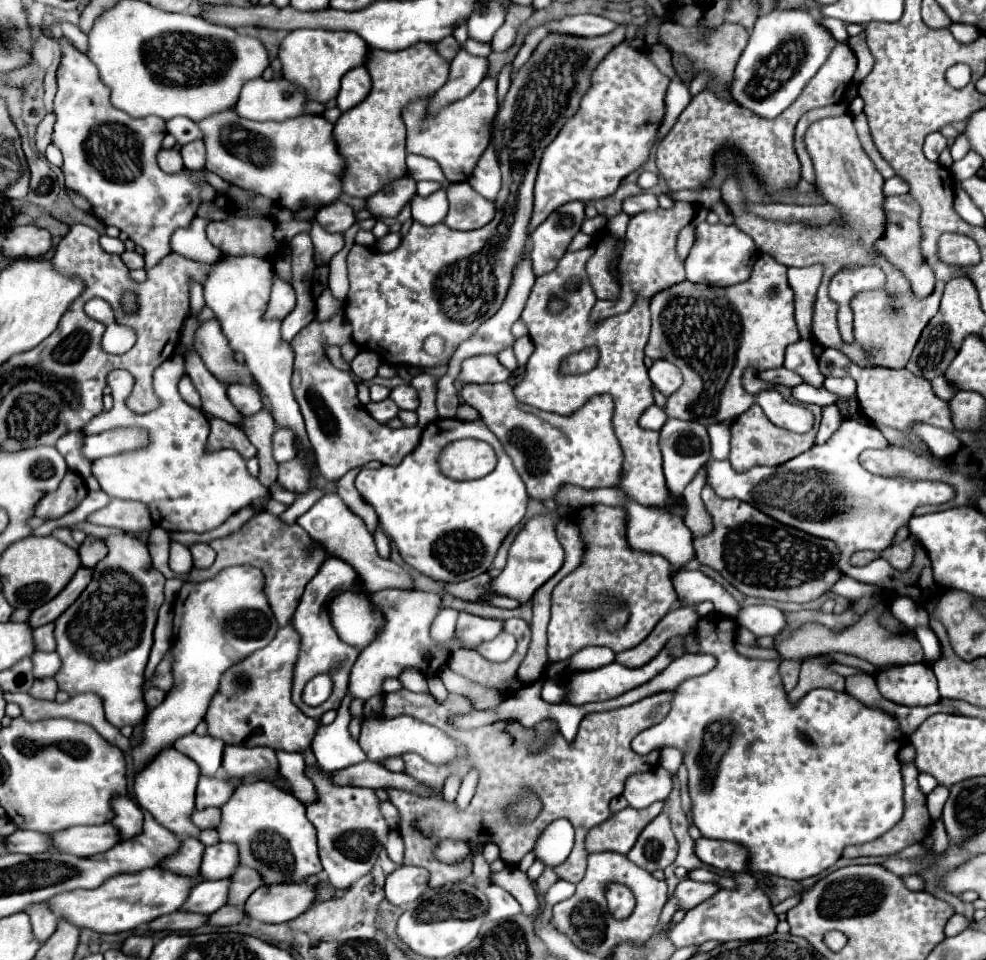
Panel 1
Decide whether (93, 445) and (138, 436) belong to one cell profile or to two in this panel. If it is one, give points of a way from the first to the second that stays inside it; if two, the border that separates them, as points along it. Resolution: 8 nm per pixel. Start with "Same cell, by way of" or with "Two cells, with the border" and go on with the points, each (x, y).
Same cell, by way of (115, 446)

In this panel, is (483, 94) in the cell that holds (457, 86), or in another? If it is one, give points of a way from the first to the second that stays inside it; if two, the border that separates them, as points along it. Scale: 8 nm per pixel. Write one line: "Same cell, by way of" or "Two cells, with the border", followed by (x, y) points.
Two cells, with the border (433, 94), (432, 103), (430, 103), (428, 111), (435, 115), (441, 108), (452, 104), (455, 100), (461, 100), (461, 98), (468, 96), (488, 75)

